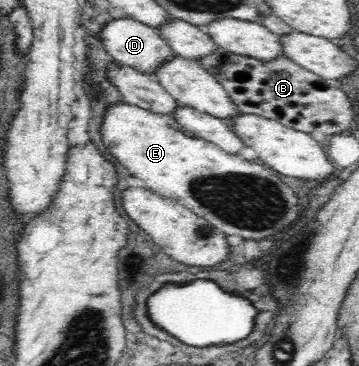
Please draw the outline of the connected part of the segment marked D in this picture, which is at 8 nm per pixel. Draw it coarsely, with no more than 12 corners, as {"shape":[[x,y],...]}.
{"shape":[[111,19],[99,34],[122,66],[157,74],[176,53],[158,30]]}

